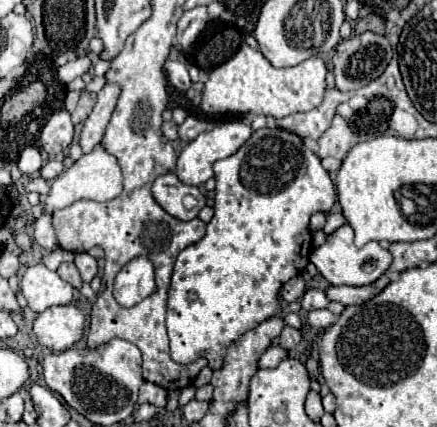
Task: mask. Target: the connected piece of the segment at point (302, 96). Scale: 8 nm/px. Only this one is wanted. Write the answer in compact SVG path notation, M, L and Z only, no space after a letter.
M241 43L237 53L223 65L209 71L209 77L203 87L201 111L209 115L217 113L255 113L255 115L273 115L277 119L291 113L315 109L325 93L325 73L327 67L323 59L311 57L295 67L273 67L261 51Z

